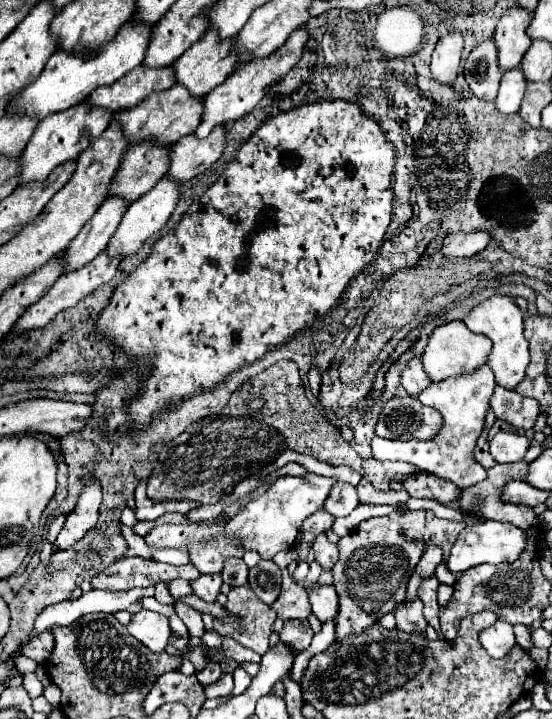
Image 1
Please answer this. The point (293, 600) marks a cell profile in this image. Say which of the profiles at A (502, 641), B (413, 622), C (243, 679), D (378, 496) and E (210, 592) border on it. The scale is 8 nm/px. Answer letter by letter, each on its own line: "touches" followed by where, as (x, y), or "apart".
A: apart
B: apart
C: apart
D: apart
E: apart

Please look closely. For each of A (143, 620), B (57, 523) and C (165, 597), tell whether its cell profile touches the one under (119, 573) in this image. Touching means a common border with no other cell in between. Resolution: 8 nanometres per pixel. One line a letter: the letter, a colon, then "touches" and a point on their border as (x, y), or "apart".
A: apart
B: apart
C: touches (161, 581)

